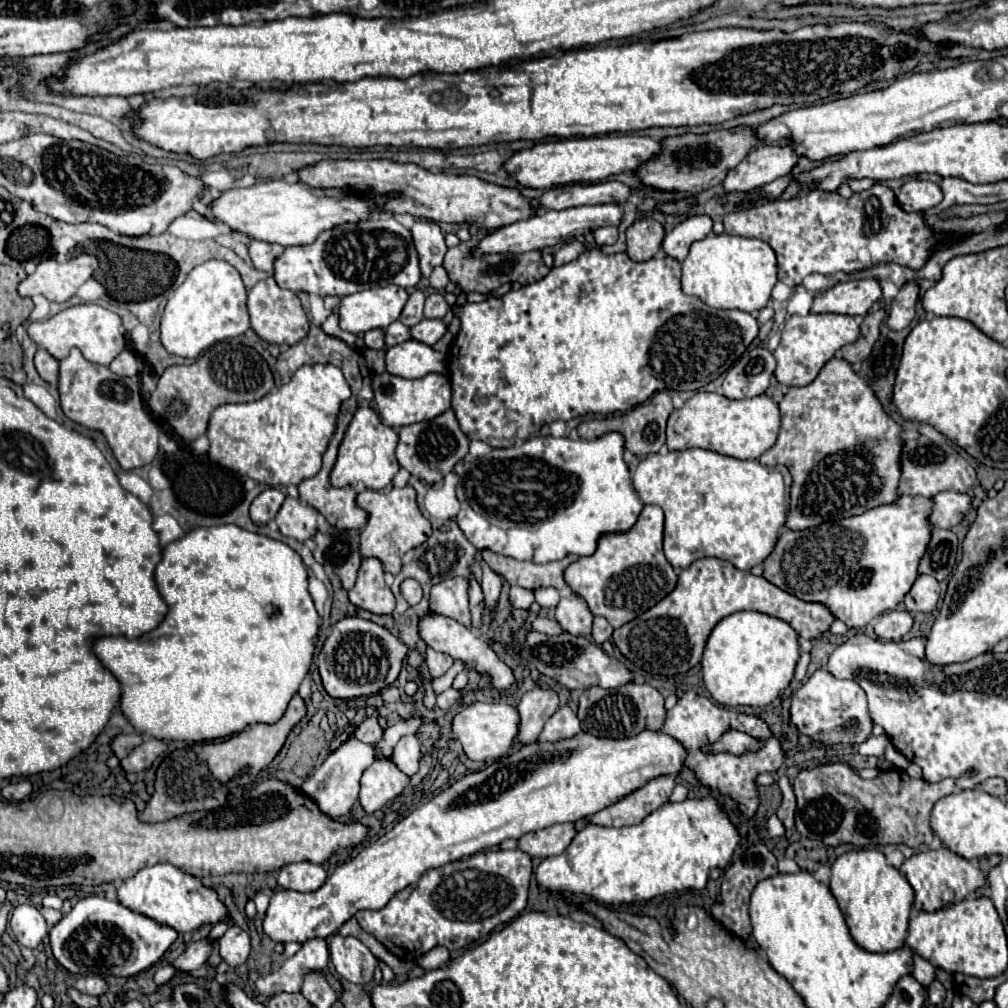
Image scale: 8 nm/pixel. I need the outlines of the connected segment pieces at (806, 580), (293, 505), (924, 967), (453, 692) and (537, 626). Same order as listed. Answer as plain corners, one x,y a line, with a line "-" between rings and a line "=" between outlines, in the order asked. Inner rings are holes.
899,495
899,499
891,505
881,505
865,511
857,517
847,517
833,523
821,523
811,529
793,531
783,529
773,553
765,559
763,577
773,585
797,595
803,601
819,601
825,603
837,619
847,623
853,629
865,627
877,615
897,609
903,597
909,593
909,587
917,579
917,567
921,555
925,555
925,547
929,545
931,523
929,511
933,511
933,499
929,497
911,497
=
287,497
281,505
275,521
279,525
279,531
287,537
295,537
297,541
307,541
317,531
317,509
303,503
301,499
=
913,957
913,977
923,985
923,987
927,987
933,979
935,979
935,967
927,961
927,959
921,959
921,957
=
447,689
447,691
443,691
441,695
437,695
437,707
439,709
443,709
443,711
447,711
449,707
453,707
457,701
461,699
461,693
457,691
457,689
=
535,617
533,621
533,629
537,633
543,633
543,635
563,635
565,629
555,621
555,619
547,619
547,617

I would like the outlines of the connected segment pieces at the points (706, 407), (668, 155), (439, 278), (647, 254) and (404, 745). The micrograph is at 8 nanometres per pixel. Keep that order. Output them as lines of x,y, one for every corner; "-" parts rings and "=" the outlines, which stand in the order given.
695,393
681,409
671,413
667,421
667,447
669,451
699,447
735,459
759,459
777,441
779,425
779,407
767,395
733,401
719,393
=
739,125
733,129
717,129
703,135
683,133
661,139
661,149
653,159
641,163
635,169
635,175
643,185
653,187
657,191
679,191
697,195
707,191
719,183
723,183
725,175
741,161
745,155
757,147
757,139
753,139
753,127
=
437,267
433,273
431,273
431,277
429,277
429,281
431,281
431,287
433,289
443,289
447,283
449,283
449,279
447,279
447,271
443,269
443,267
=
653,217
635,221
627,229
627,255
633,261
649,261
657,255
663,241
663,227
=
415,735
401,737
399,743
397,743
397,747
393,749
391,761
407,777
413,777
419,771
419,761
421,761
421,745
419,745
419,739

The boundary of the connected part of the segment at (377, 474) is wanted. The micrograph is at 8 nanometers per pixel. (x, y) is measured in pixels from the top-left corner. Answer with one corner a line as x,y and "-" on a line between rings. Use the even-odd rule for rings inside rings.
367,405
359,407
339,445
337,463
331,471
331,485
333,487
345,487
345,485
355,487
357,483
365,483
367,489
375,489
375,491
389,487
393,477
399,471
399,463
395,459
397,443
399,443
399,435
391,427
383,425
375,409

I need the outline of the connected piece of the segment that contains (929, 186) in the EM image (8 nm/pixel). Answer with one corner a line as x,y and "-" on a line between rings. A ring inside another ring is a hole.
923,179
907,181
897,195
897,201
905,211
927,211
939,205
941,199
943,199
943,193
939,185

